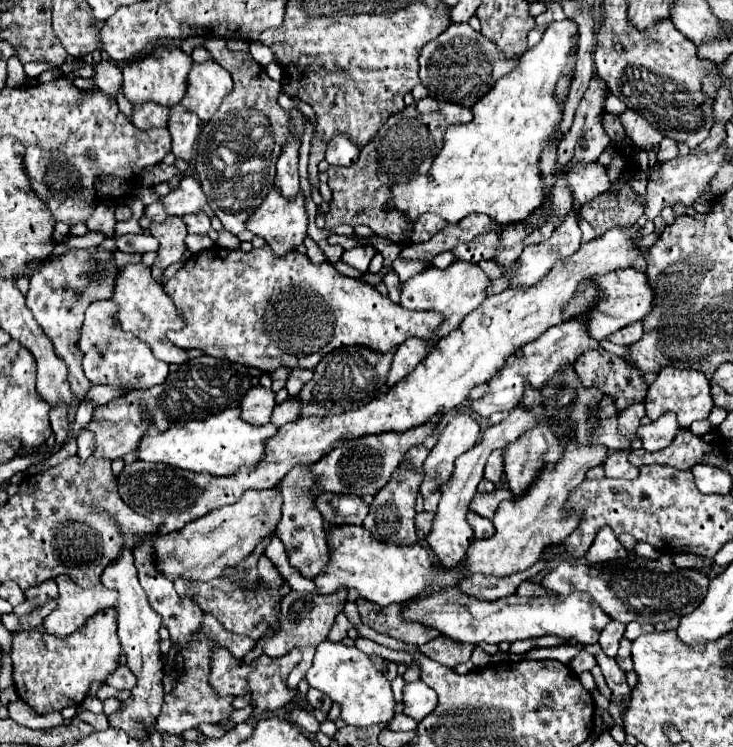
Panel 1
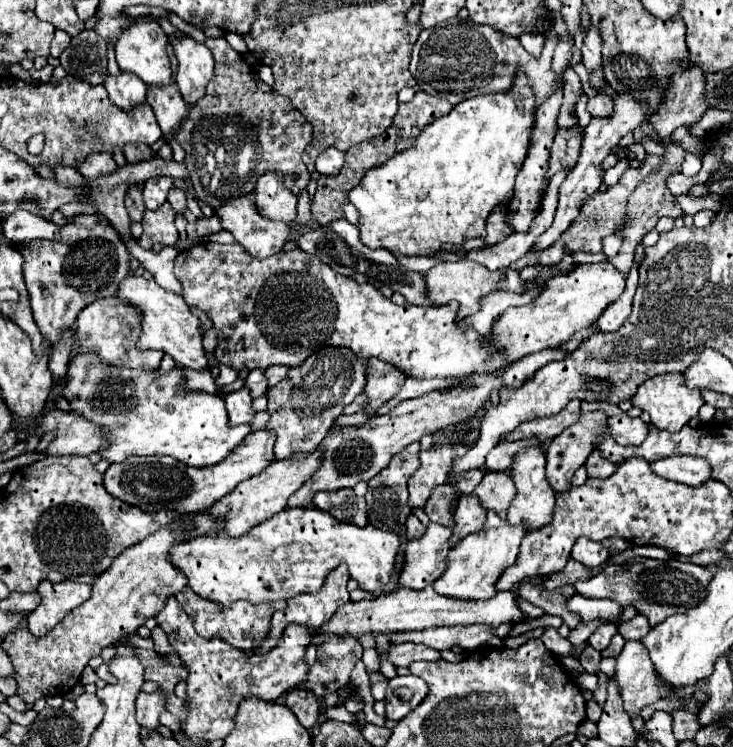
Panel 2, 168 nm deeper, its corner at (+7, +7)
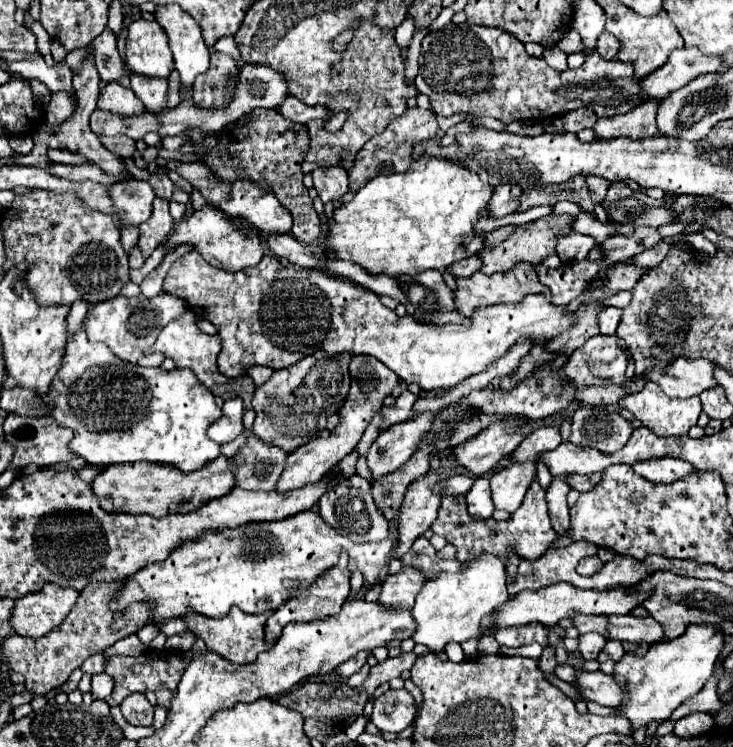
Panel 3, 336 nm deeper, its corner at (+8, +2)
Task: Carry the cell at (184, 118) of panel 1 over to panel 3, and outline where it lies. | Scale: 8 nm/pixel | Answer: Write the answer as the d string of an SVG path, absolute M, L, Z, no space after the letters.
M132 73L130 81L132 81L130 89L140 97L140 101L150 113L160 113L168 109L168 81L166 79L138 77L136 73Z

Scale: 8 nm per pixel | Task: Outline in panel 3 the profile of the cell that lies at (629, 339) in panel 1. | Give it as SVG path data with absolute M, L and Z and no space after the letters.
M606 307L606 309L598 315L600 333L602 333L602 335L614 335L620 317L622 317L622 309L620 309L620 307Z

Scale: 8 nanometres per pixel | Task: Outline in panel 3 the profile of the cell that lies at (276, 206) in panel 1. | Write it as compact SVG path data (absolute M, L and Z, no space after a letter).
M204 205L200 211L194 211L180 221L168 239L168 249L174 249L182 243L192 243L196 251L202 253L210 265L220 267L224 271L240 271L246 267L258 265L258 261L268 253L266 241L262 241L262 233L256 229L238 229L230 217L226 217L222 211L214 209L212 205Z

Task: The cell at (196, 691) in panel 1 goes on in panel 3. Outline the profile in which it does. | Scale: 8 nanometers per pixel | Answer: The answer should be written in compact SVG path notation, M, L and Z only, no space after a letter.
M142 693L128 695L122 701L122 715L130 725L140 725L140 727L150 727L154 719L154 707Z

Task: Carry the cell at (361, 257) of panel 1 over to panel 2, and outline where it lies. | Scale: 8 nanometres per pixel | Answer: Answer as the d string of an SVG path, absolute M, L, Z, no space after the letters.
M517 72L515 86L505 94L477 96L423 128L413 146L401 150L387 164L373 168L349 192L349 202L359 210L361 242L369 248L385 248L395 256L437 256L443 244L463 244L469 238L485 236L485 220L493 206L509 200L515 176L527 156L529 132L535 122L535 102L527 78Z

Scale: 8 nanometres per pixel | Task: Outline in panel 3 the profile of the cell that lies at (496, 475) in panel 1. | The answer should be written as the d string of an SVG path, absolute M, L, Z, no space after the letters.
M544 425L544 427L538 427L534 433L530 433L530 437L526 437L522 441L522 445L518 445L518 449L514 449L510 459L514 463L524 463L524 461L538 463L538 457L544 451L556 449L560 443L562 443L560 429L554 425Z

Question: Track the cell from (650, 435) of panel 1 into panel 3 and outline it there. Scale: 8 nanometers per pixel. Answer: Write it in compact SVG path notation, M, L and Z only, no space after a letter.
M582 405L572 417L572 435L574 445L594 447L602 453L614 453L626 445L634 433L630 421L618 413L608 413L606 407Z

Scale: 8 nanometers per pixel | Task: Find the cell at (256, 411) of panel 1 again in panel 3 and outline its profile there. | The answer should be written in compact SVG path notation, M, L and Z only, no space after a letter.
M242 399L226 401L222 407L222 417L214 425L210 425L210 429L208 429L210 439L216 443L228 443L236 435L240 435L244 431L242 413L244 413Z

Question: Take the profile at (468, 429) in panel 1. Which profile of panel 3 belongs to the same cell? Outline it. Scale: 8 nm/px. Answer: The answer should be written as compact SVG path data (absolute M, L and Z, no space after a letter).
M428 471L426 475L418 477L418 481L414 481L408 487L402 507L400 507L400 519L398 519L400 543L394 549L396 559L400 559L412 547L414 539L420 537L436 519L442 493L436 493L434 487L440 483L442 483L440 473Z

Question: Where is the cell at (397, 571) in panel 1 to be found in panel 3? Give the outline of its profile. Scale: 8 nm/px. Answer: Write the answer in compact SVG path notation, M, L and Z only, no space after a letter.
M312 509L274 523L246 523L238 529L210 531L202 537L196 537L194 541L186 541L180 545L180 549L174 549L166 561L146 565L146 569L140 569L138 573L134 573L134 577L126 579L126 589L112 603L112 609L124 609L134 601L148 601L154 605L156 623L168 617L180 617L188 609L208 617L226 617L226 613L234 605L240 607L244 613L262 613L266 609L274 611L296 595L294 589L282 587L282 581L290 579L290 581L298 581L300 587L304 589L310 587L310 583L314 583L316 577L320 577L322 573L326 573L336 565L342 549L348 553L350 571L360 571L368 585L378 583L392 555L392 547L394 545L390 539L382 539L378 543L352 543L350 539L338 535L330 525L326 525L322 517Z

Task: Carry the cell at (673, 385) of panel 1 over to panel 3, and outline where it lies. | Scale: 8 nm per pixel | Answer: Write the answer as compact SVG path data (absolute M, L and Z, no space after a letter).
M646 383L640 393L626 395L620 401L620 407L632 411L644 427L648 427L660 437L688 433L688 429L696 425L698 415L702 411L698 397L672 399L666 397L660 385L654 383Z

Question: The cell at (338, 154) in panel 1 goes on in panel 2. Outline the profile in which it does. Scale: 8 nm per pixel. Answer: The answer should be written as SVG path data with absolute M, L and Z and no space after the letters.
M329 148L327 152L323 152L323 156L315 160L315 168L323 176L339 174L341 166L343 166L343 152L339 152L337 148Z

